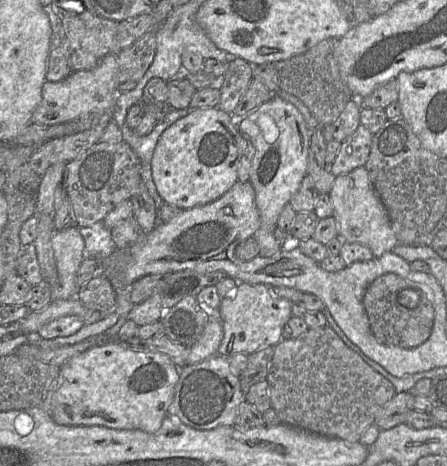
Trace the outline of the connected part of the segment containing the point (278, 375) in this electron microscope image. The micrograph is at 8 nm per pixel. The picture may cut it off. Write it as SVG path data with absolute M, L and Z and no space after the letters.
M329 326L309 328L299 337L282 339L275 345L266 381L271 407L277 412L280 423L348 442L359 441L360 436L396 394L394 385L364 362Z

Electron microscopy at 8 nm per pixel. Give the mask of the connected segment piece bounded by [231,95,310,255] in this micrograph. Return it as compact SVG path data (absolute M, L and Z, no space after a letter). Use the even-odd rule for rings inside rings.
M277 95L248 114L235 115L231 122L255 148L249 182L255 190L260 227L253 236L258 243L260 254L275 255L281 250L274 236L279 215L297 193L307 175L309 129L298 109Z

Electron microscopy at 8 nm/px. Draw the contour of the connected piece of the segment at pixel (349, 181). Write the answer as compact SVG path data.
M365 166L336 176L329 195L333 208L332 216L344 242L364 244L371 249L376 258L386 252L392 252L398 245L387 209L377 194Z

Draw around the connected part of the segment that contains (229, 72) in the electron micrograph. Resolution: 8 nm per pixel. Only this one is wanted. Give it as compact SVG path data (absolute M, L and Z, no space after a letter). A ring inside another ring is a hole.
M242 58L228 62L224 83L220 88L221 97L217 107L229 115L234 113L254 75L254 65Z

